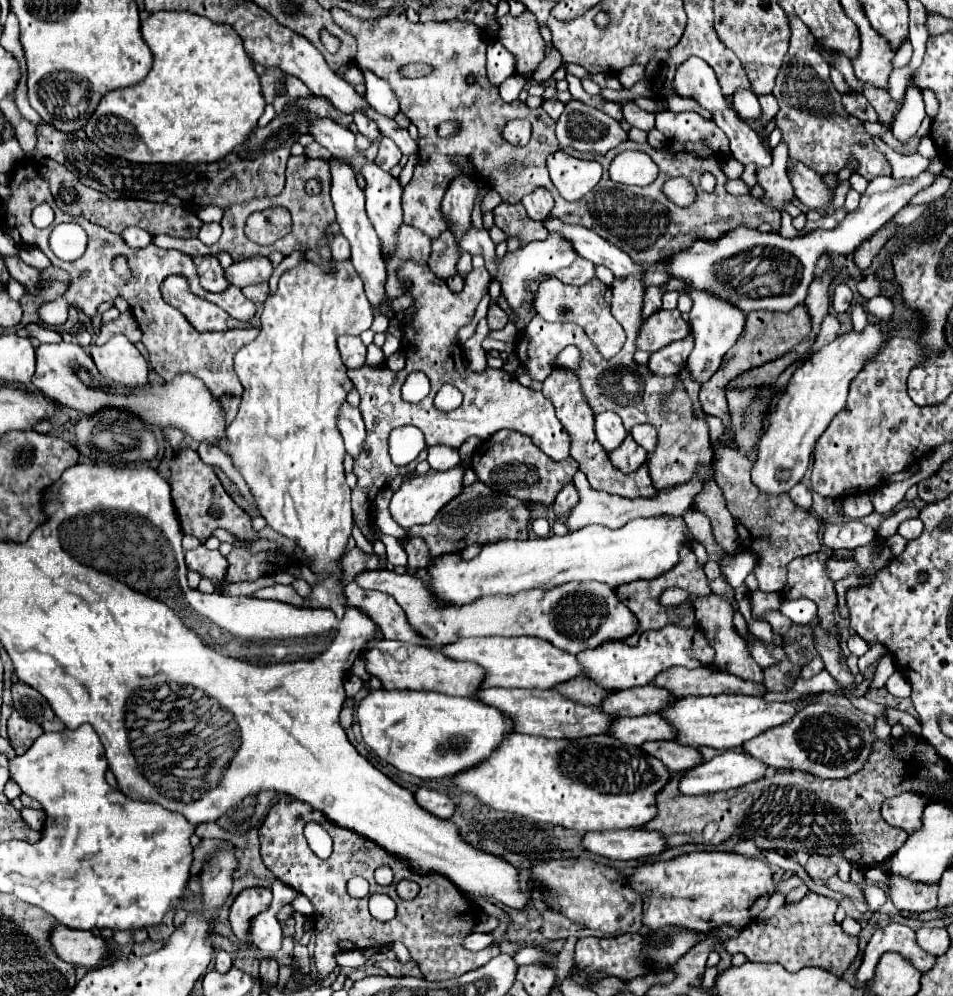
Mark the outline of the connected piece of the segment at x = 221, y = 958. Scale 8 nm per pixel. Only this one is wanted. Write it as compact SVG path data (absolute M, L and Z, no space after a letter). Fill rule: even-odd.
M216 950L215 969L218 970L218 972L226 972L226 970L230 970L230 966L232 966L230 954L228 954L226 950Z

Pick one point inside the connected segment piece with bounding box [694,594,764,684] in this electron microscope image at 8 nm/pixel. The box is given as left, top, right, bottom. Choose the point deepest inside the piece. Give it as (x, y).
(714, 615)

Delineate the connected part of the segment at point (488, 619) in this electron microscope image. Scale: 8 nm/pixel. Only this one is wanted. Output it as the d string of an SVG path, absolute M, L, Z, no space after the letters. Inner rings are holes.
M362 570L354 582L360 588L380 590L392 594L404 608L408 624L428 642L444 646L470 636L538 636L550 640L554 646L578 654L580 650L596 648L606 640L620 640L636 632L638 620L634 614L618 602L610 586L598 582L568 582L554 590L528 590L512 596L490 596L478 598L466 606L438 606L424 588L426 582L410 576L396 574L390 570Z

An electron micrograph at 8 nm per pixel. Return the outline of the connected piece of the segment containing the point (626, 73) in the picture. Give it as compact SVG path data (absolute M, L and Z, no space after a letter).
M630 66L630 68L618 72L618 80L620 80L622 88L632 88L642 78L644 78L644 66Z

